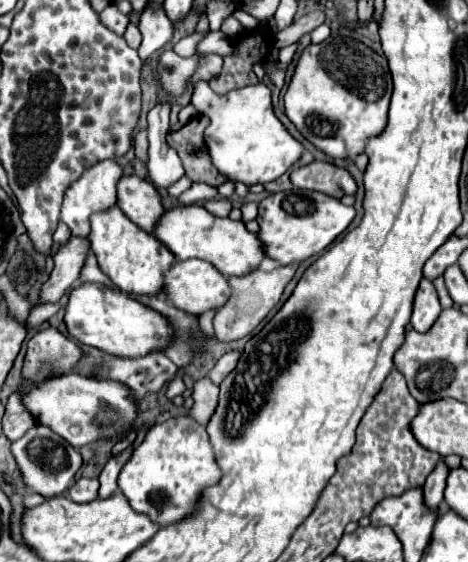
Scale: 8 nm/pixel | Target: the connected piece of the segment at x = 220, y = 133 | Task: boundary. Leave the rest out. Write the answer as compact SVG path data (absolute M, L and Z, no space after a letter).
M264 65L254 66L254 72L257 73L258 84L242 90L232 90L226 96L214 94L206 80L198 80L190 98L190 104L198 114L210 118L204 140L208 140L208 150L214 166L232 182L244 182L246 186L266 184L280 178L300 160L304 152L304 146L296 138L292 138L292 134L284 128L284 124L272 110L270 88L263 80Z

